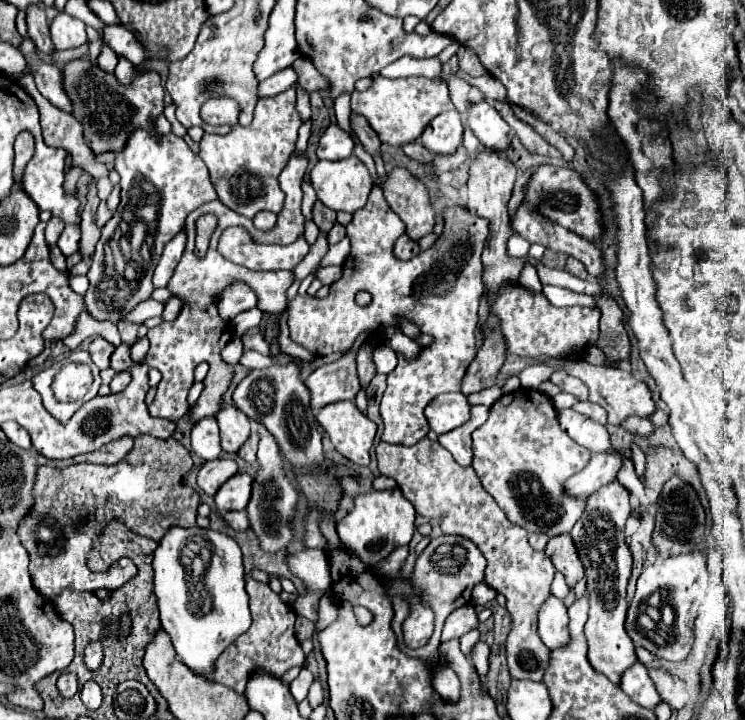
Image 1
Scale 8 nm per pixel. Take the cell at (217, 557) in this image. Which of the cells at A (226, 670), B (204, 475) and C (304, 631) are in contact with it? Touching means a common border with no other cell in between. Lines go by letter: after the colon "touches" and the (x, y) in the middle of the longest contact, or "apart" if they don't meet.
A: touches (244, 631)
B: apart
C: apart

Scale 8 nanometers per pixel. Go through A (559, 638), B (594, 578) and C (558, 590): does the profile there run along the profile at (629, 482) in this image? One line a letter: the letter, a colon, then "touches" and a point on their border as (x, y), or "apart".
A: apart
B: touches (626, 489)
C: apart

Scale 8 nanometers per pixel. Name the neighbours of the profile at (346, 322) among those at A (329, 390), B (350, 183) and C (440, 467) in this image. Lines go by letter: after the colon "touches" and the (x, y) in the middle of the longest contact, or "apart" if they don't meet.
A: touches (355, 341)
B: touches (365, 202)
C: touches (403, 445)

